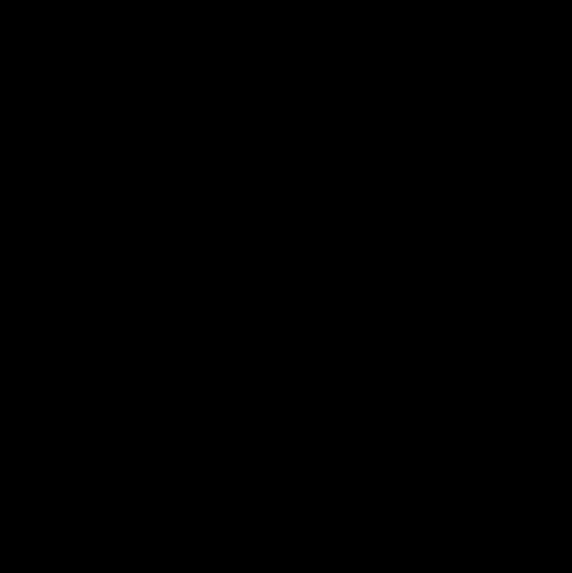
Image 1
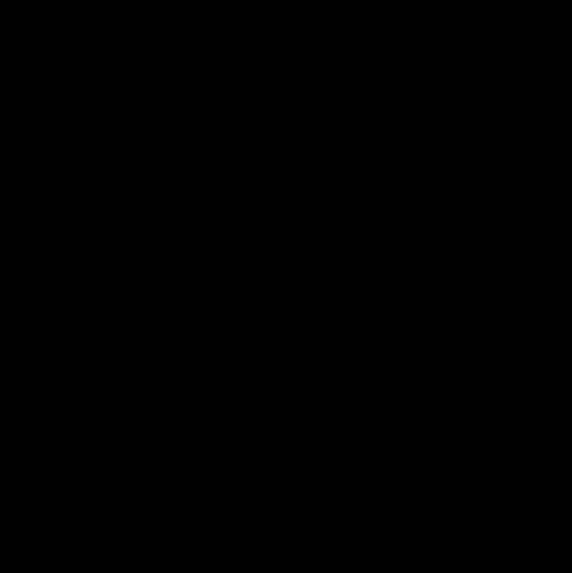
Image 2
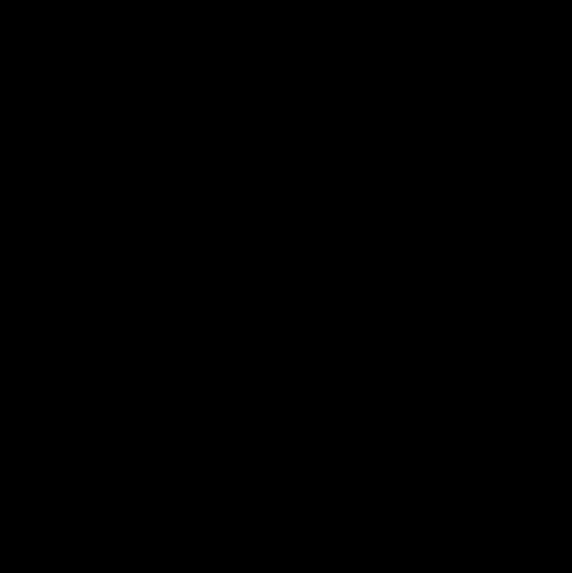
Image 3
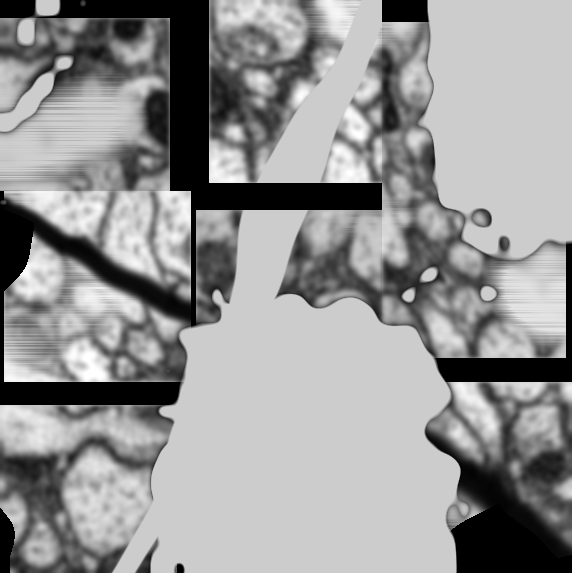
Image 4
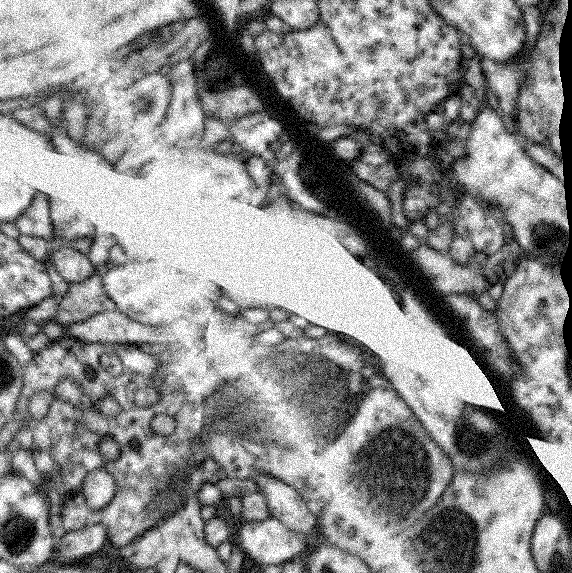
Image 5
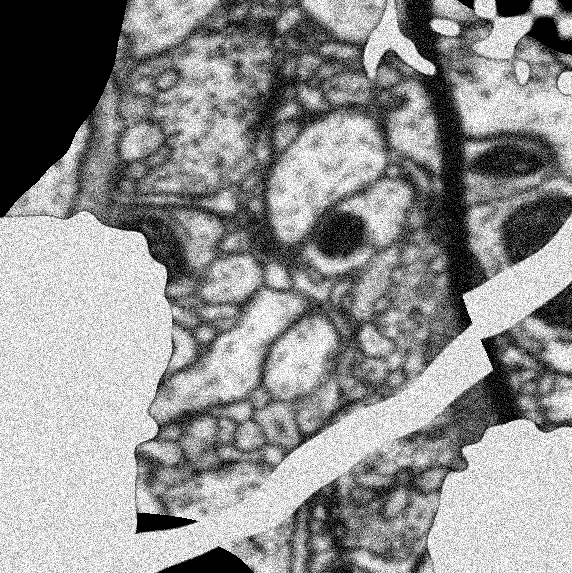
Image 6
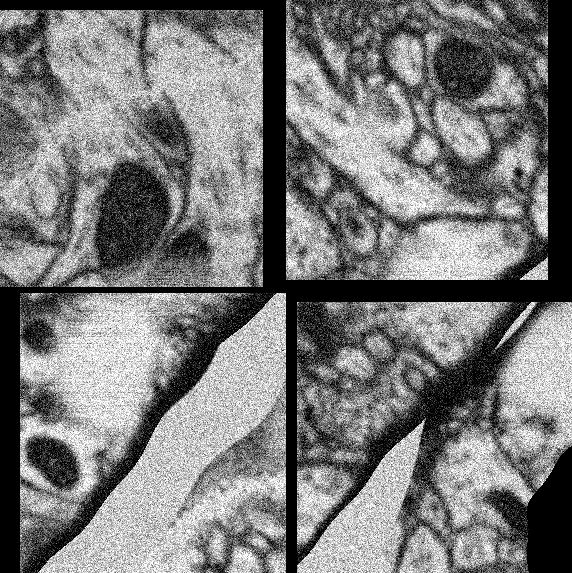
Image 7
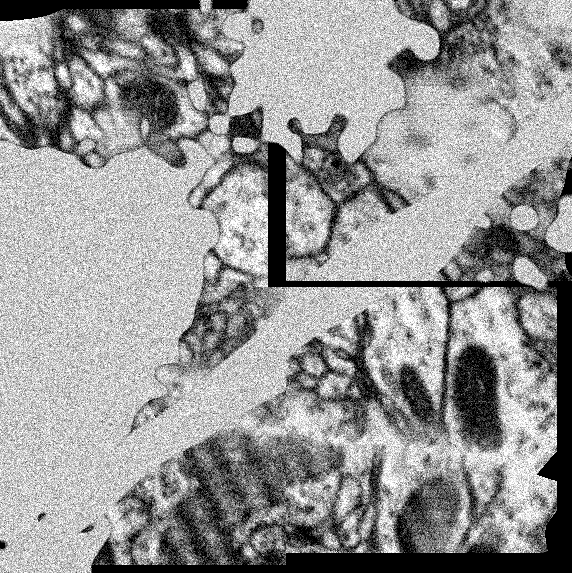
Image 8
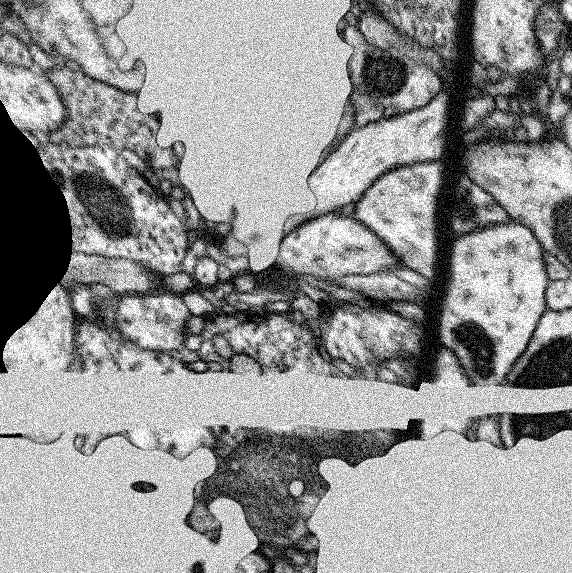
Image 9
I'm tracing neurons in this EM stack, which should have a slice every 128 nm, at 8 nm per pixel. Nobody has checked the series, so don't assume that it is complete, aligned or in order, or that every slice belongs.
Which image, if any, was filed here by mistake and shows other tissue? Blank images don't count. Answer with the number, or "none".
4

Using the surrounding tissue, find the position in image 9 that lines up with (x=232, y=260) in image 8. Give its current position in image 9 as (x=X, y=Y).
(x=383, y=245)

